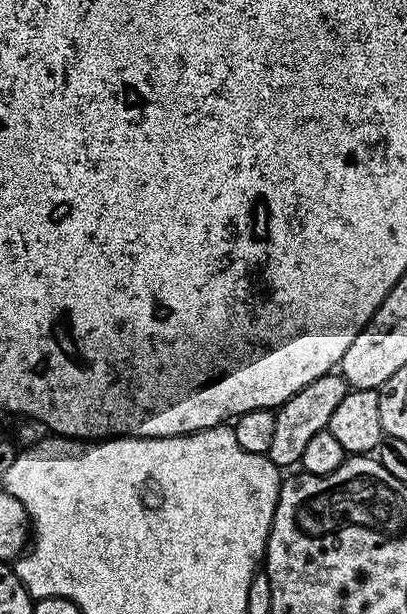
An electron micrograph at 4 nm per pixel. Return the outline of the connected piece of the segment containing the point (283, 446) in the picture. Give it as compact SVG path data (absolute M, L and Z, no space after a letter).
M331 372L312 380L312 384L300 388L300 392L293 394L283 406L277 407L276 429L268 455L272 464L276 464L279 468L297 467L304 456L304 447L308 444L308 440L312 440L316 432L329 427L332 412L336 412L340 400L344 400L347 389L346 379L341 373Z

